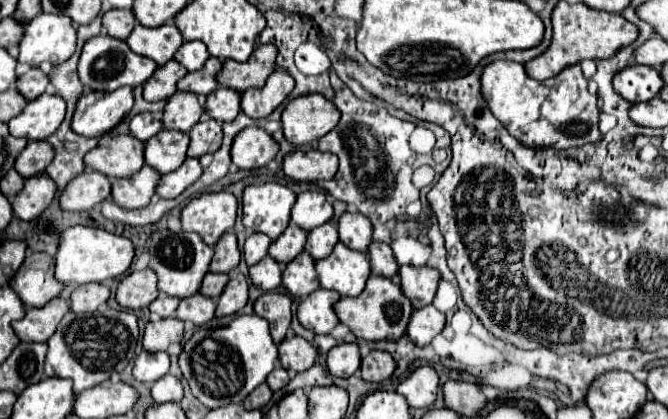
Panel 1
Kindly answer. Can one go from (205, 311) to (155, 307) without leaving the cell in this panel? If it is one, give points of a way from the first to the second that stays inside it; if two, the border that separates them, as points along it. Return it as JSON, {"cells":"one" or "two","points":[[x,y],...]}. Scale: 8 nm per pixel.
{"cells":"two","points":[[175,317],[176,312],[178,311],[178,306],[180,305],[180,299]]}

